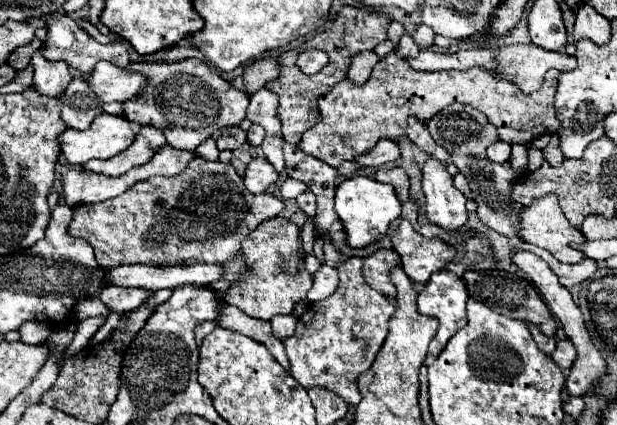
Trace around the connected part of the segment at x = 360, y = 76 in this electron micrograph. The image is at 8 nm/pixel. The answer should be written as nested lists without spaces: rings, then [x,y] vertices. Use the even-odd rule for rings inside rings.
[[[363,51],[363,53],[355,55],[355,59],[351,59],[351,67],[347,71],[347,79],[351,83],[363,85],[369,79],[371,69],[375,67],[377,61],[379,61],[379,55],[375,51]]]

